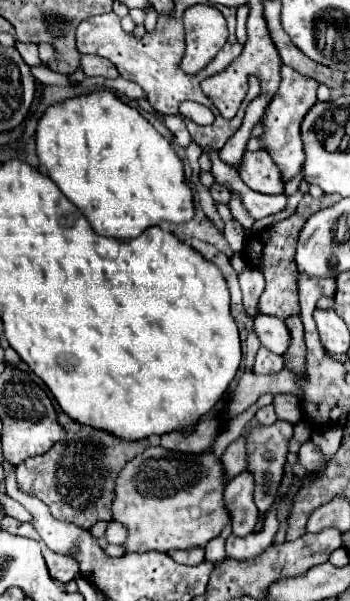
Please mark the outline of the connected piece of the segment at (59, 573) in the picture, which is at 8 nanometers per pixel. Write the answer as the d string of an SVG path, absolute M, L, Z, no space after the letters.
M41 544L41 546L43 546L43 558L51 572L51 578L59 580L63 584L73 580L73 576L79 572L77 560L73 560L71 556L59 556L55 552L49 552L49 548L45 548L45 544Z

